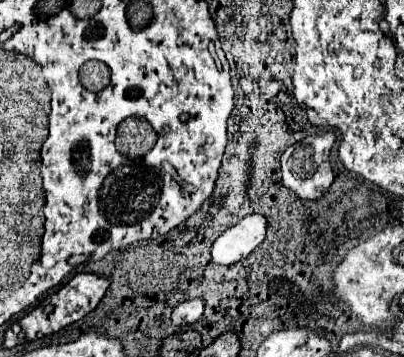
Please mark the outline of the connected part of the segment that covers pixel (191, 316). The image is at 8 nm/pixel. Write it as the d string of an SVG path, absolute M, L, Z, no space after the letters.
M193 299L193 301L185 301L185 303L179 303L175 309L173 309L173 325L177 327L187 327L187 325L193 325L195 321L199 321L203 315L203 301L201 299Z

